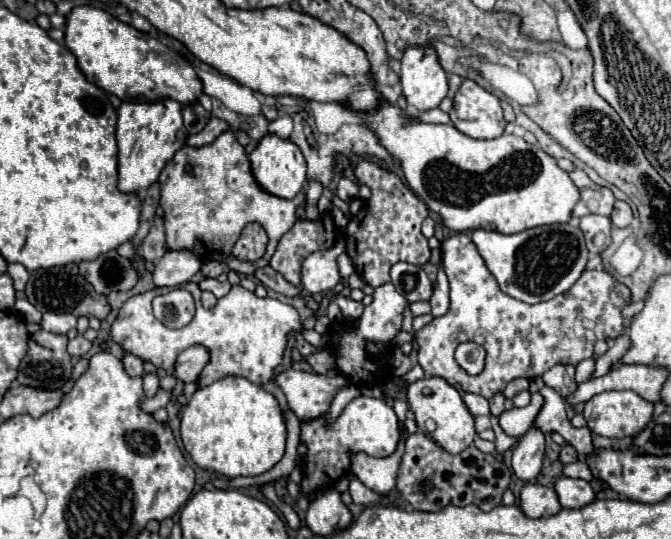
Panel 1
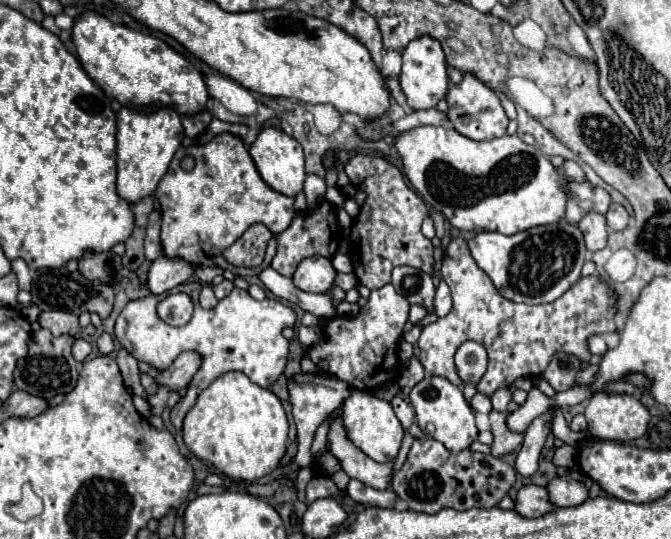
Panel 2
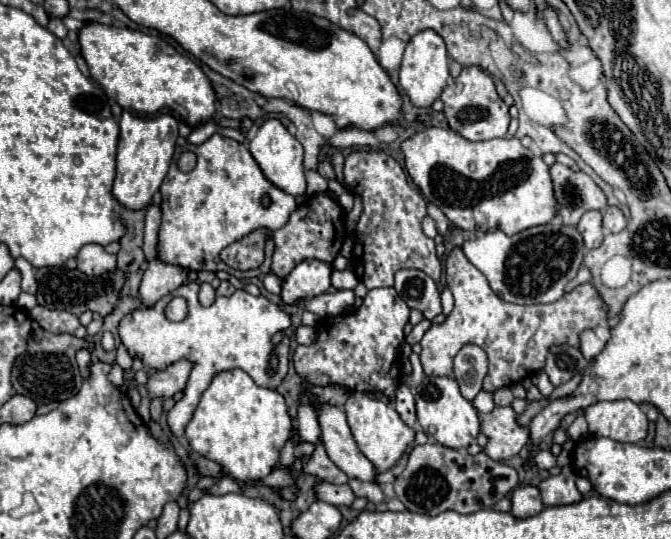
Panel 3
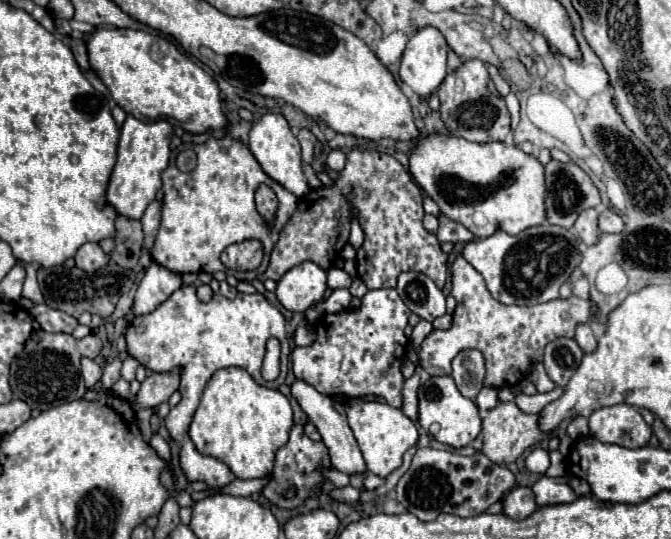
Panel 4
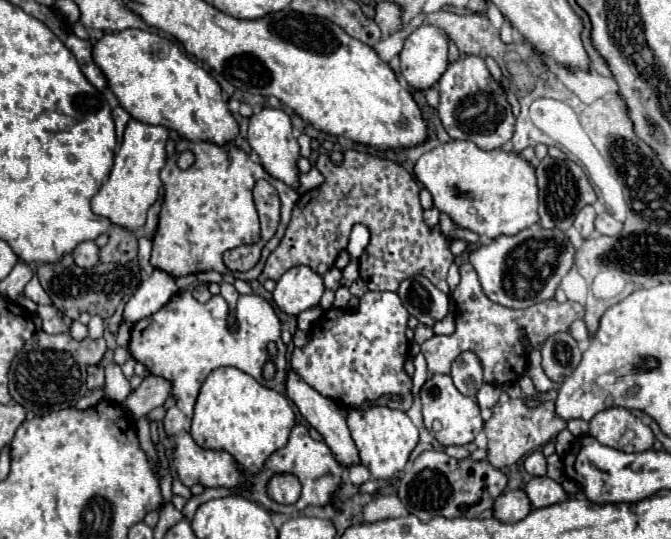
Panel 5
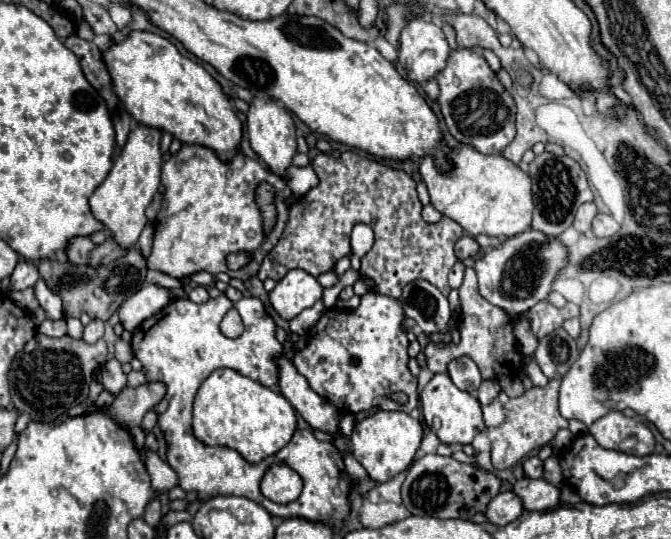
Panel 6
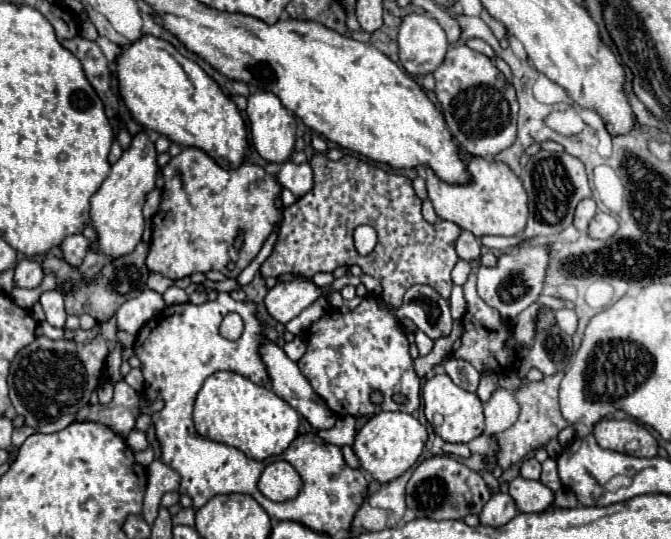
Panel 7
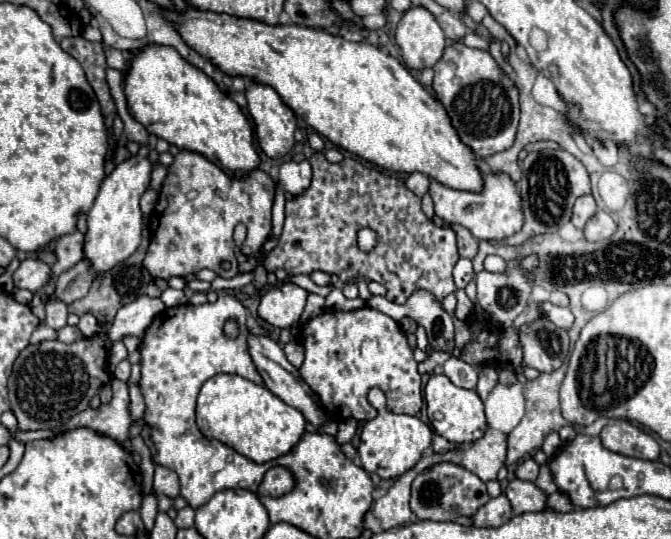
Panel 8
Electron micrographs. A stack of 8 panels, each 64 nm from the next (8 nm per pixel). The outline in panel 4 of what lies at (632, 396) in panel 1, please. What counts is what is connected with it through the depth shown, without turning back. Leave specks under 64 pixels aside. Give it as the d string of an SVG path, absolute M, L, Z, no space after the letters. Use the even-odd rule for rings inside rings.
M614 404L614 406L598 408L590 414L588 422L590 422L590 434L596 436L600 442L620 444L620 446L626 446L626 448L644 446L650 440L650 434L652 434L652 428L644 422L642 414L630 404Z

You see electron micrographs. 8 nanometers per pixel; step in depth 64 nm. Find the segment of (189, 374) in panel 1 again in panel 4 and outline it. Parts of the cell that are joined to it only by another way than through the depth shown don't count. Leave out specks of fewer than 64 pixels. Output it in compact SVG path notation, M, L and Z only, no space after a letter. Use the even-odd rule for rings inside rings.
M174 368L172 372L162 374L150 374L138 392L138 400L132 404L134 410L140 408L154 408L162 402L166 402L180 386L180 370Z

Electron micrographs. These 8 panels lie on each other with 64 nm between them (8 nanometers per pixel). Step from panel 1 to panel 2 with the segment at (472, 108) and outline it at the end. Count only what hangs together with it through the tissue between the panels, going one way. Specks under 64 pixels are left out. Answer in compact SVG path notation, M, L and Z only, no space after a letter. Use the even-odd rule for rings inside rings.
M464 74L462 82L458 86L454 86L454 88L448 90L446 100L450 104L448 120L466 138L472 138L472 140L490 140L490 138L498 138L498 136L506 134L508 118L504 114L504 108L502 108L500 100L498 100L496 92L490 90L486 84L482 84L472 74Z

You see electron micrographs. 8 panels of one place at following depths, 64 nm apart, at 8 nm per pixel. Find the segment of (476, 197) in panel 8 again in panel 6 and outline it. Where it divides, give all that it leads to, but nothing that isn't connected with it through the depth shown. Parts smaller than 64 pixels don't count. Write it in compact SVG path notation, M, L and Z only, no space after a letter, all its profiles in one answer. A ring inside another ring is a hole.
M470 144L448 150L452 168L442 172L436 168L432 156L420 162L422 182L428 186L432 206L444 216L458 222L466 234L510 238L530 228L532 224L532 178L518 164L502 154L482 154Z

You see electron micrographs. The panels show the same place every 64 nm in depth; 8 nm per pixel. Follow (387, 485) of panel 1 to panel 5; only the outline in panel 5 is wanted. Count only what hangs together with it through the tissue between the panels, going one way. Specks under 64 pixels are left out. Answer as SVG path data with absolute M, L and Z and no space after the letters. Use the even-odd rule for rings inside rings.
M288 372L288 380L286 380L286 392L288 398L298 406L300 414L310 422L312 428L316 428L324 442L328 444L328 448L332 448L332 454L336 456L336 462L344 468L352 466L352 464L360 464L360 456L358 456L358 448L350 436L350 430L346 426L346 408L342 404L338 404L332 398L326 398L322 394L318 394L310 384L306 384L296 372Z

